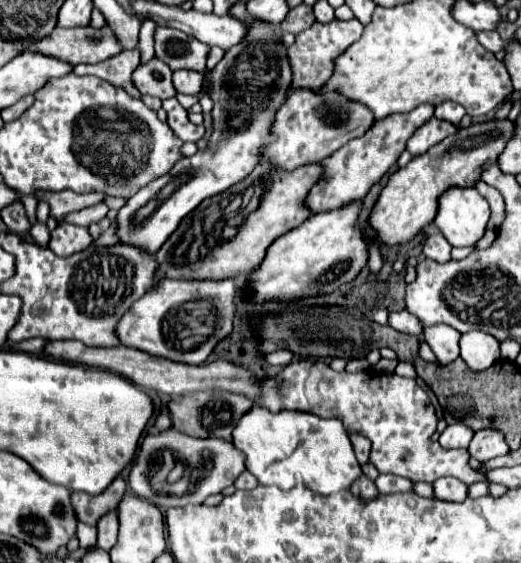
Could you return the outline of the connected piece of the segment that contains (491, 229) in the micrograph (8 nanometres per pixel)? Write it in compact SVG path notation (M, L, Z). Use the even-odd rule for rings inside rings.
M478 181L478 183L476 183L476 189L486 197L486 201L488 201L490 207L492 207L492 217L490 217L490 223L488 223L488 233L486 233L486 237L480 241L478 247L490 247L492 241L494 241L494 237L498 235L498 229L500 229L502 221L504 221L504 199L502 199L502 195L500 195L494 187L490 187L490 185L484 183L484 181Z

